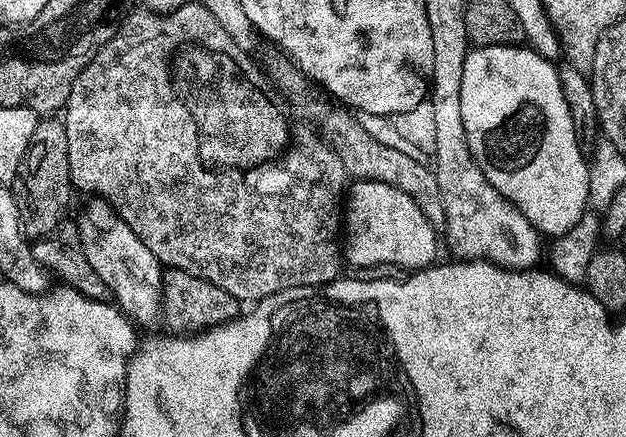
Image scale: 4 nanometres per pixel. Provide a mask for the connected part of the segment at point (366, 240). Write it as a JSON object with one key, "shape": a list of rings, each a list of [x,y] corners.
{"shape":[[[367,178],[349,187],[344,198],[344,258],[349,265],[401,266],[403,271],[417,272],[437,259],[438,238],[440,242],[439,231],[420,212],[416,200],[400,188]]]}

